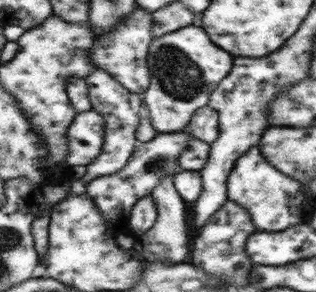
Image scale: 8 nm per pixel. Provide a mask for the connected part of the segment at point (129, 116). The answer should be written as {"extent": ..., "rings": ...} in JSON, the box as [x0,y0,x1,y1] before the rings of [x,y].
{"extent":[69,69,143,195],"rings":[[[94,69],[85,78],[88,86],[91,109],[98,112],[104,118],[104,146],[103,153],[99,153],[91,164],[86,166],[85,175],[79,180],[74,180],[69,195],[87,195],[86,184],[95,180],[98,176],[105,176],[124,167],[131,158],[135,145],[138,144],[135,138],[135,131],[139,126],[141,106],[143,105],[142,93],[127,90],[119,81],[116,81],[108,72],[101,69]]]}

